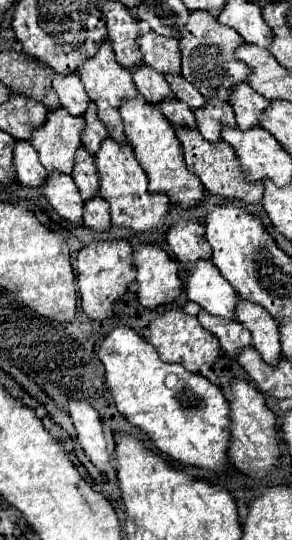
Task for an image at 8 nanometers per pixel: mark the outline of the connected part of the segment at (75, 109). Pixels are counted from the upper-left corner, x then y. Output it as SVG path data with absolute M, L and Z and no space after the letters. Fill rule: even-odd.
M51 73L53 75L53 89L57 91L61 105L75 117L83 117L87 105L89 105L89 97L83 89L83 83L79 81L79 75L59 75L59 73Z

